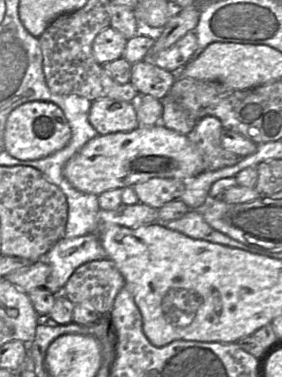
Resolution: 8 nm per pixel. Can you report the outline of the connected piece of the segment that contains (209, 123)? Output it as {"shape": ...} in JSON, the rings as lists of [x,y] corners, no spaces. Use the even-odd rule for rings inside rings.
{"shape":[[[214,116],[198,120],[187,138],[199,151],[205,171],[214,171],[236,164],[240,157],[221,146],[223,127]]]}

